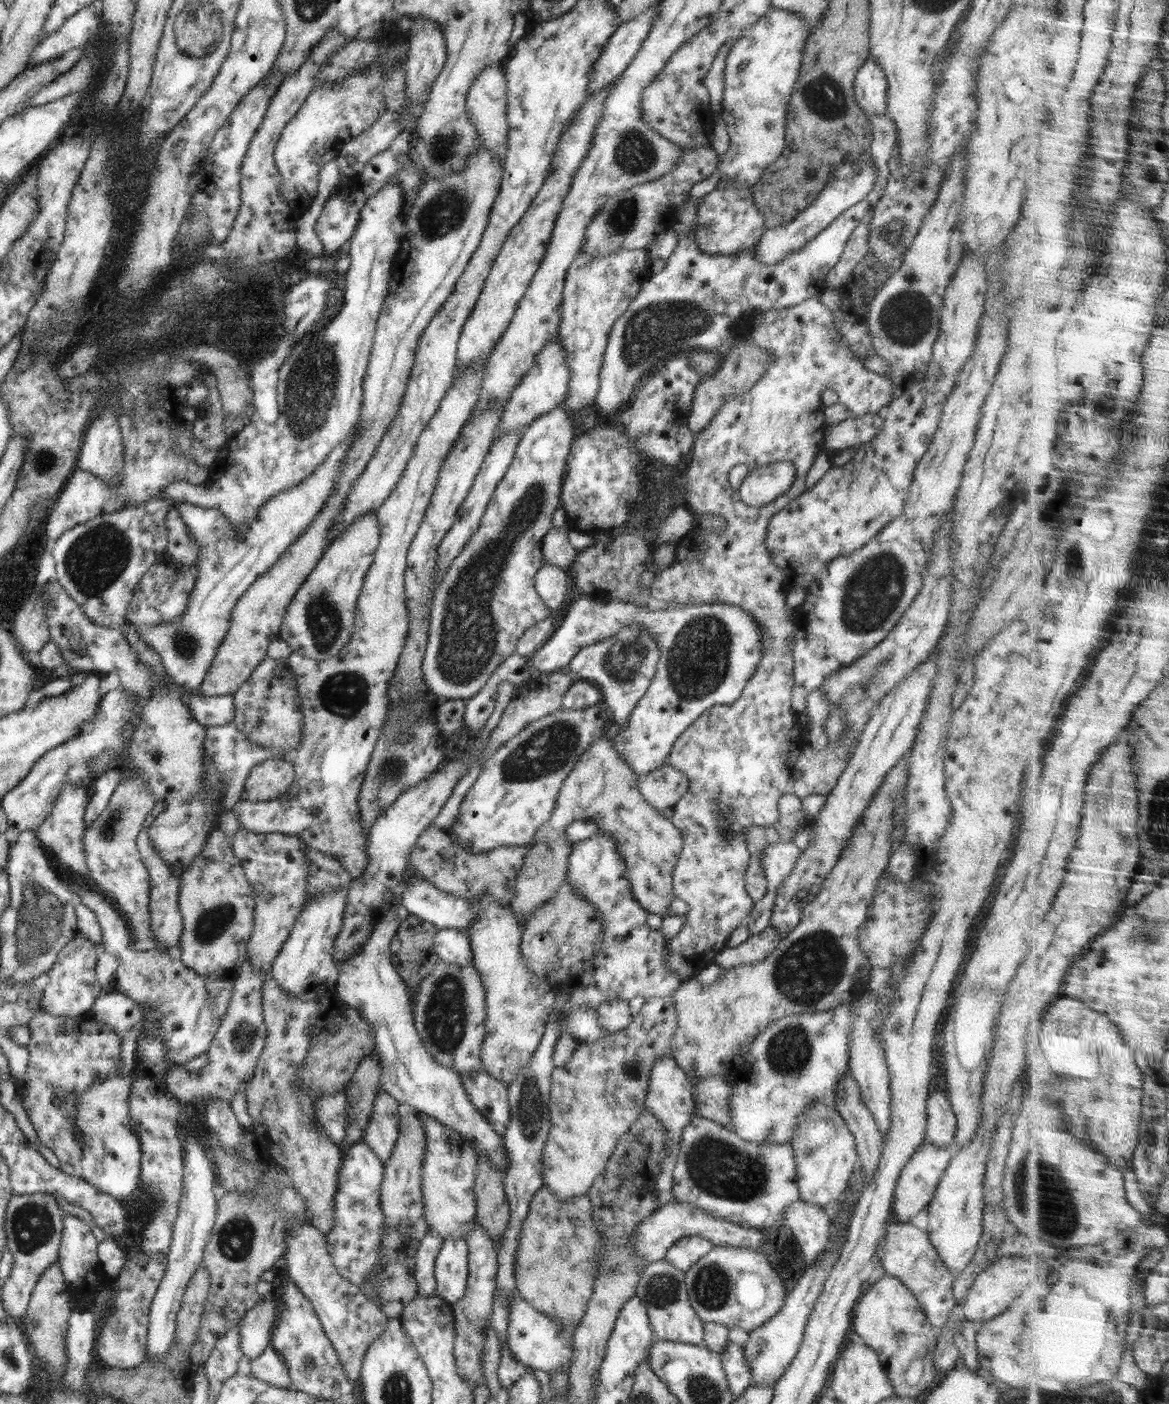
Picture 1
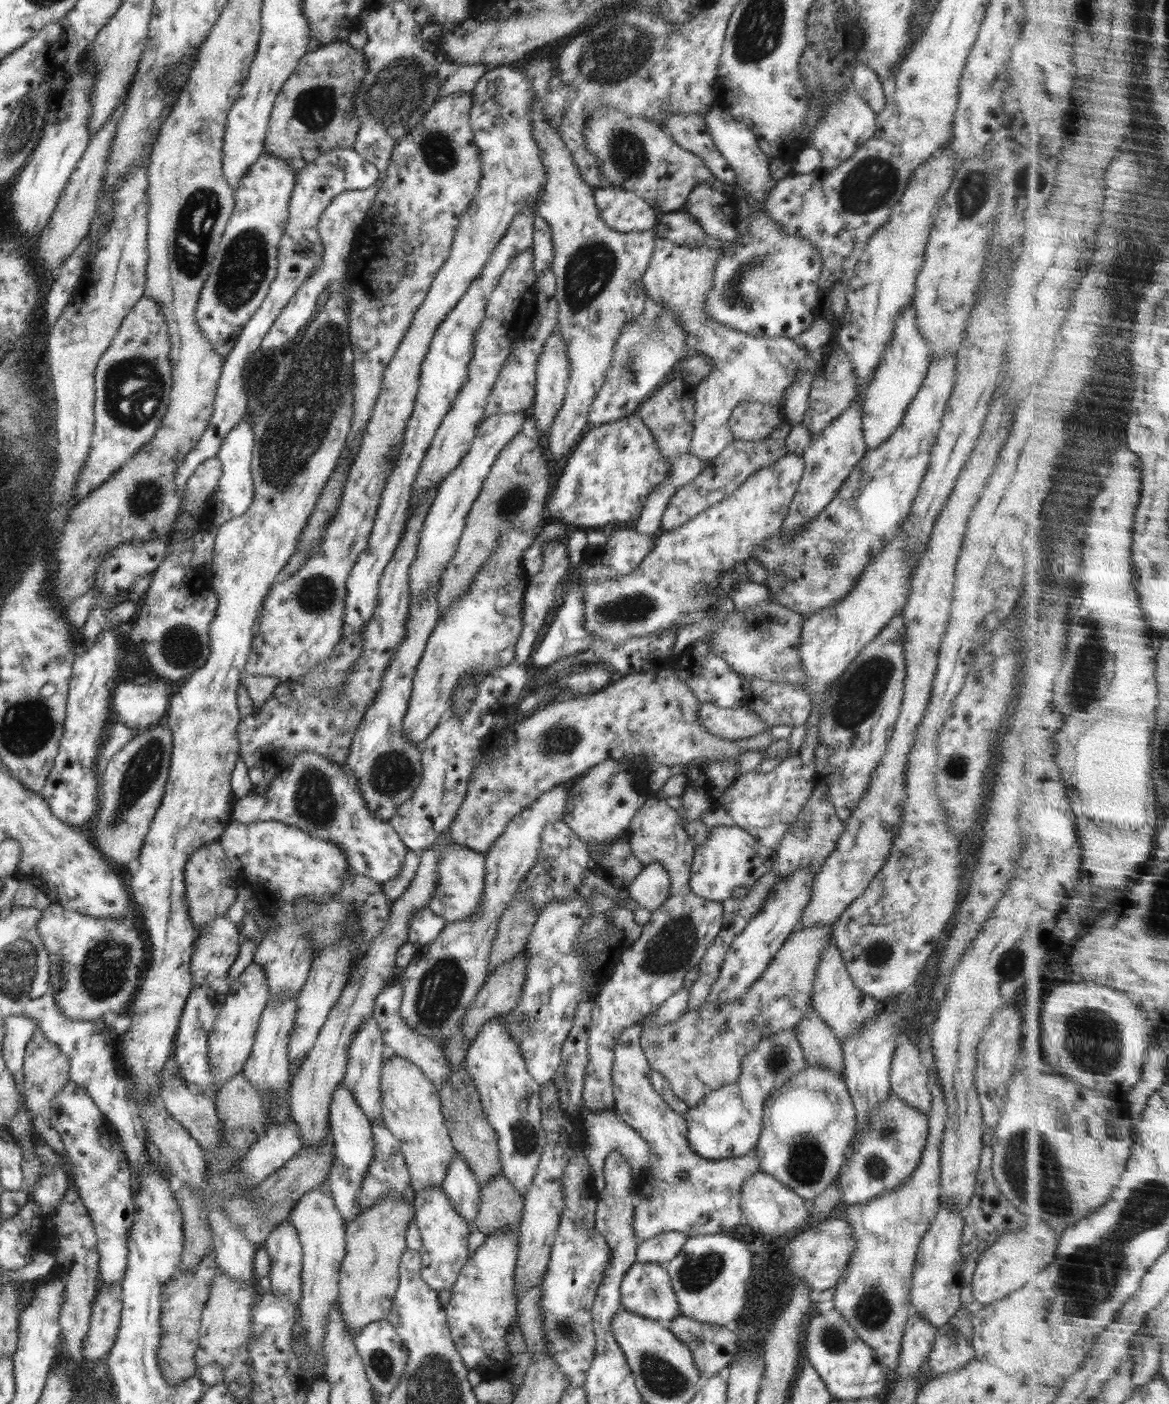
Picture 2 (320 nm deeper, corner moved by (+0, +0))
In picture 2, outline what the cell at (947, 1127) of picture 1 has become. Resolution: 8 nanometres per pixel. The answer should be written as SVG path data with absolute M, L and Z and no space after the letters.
M902 1033L897 1038L889 1079L893 1095L928 1116L932 1108L932 1093L927 1086L929 1071L908 1033Z

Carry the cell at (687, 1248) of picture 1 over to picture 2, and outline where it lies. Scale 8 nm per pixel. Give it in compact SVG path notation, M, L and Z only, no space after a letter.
M675 1231L660 1233L639 1243L635 1262L666 1264L672 1260L689 1236Z

